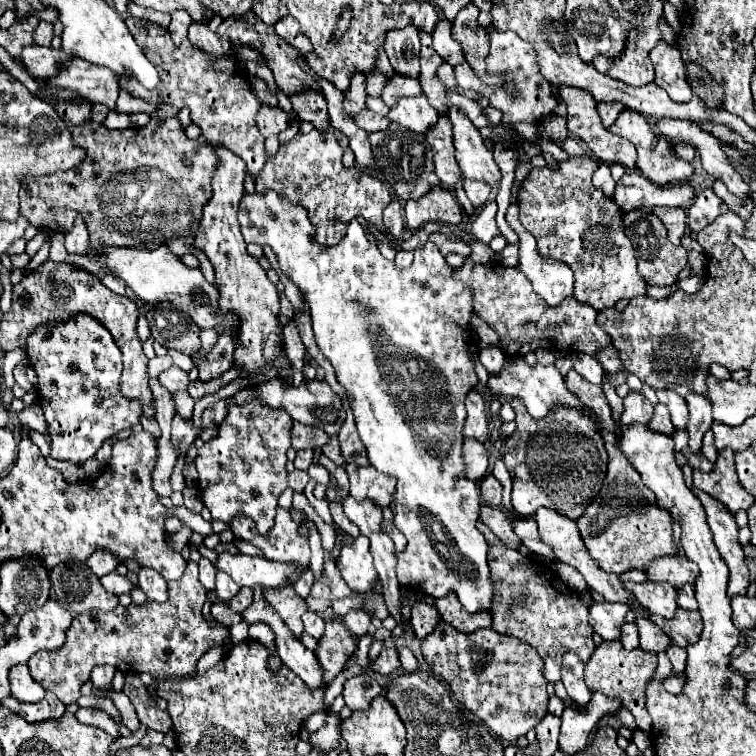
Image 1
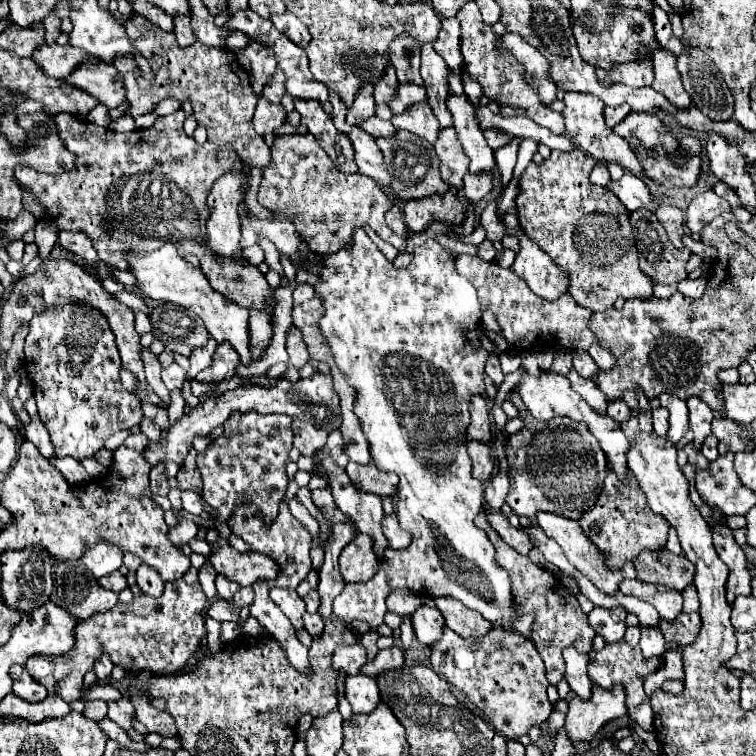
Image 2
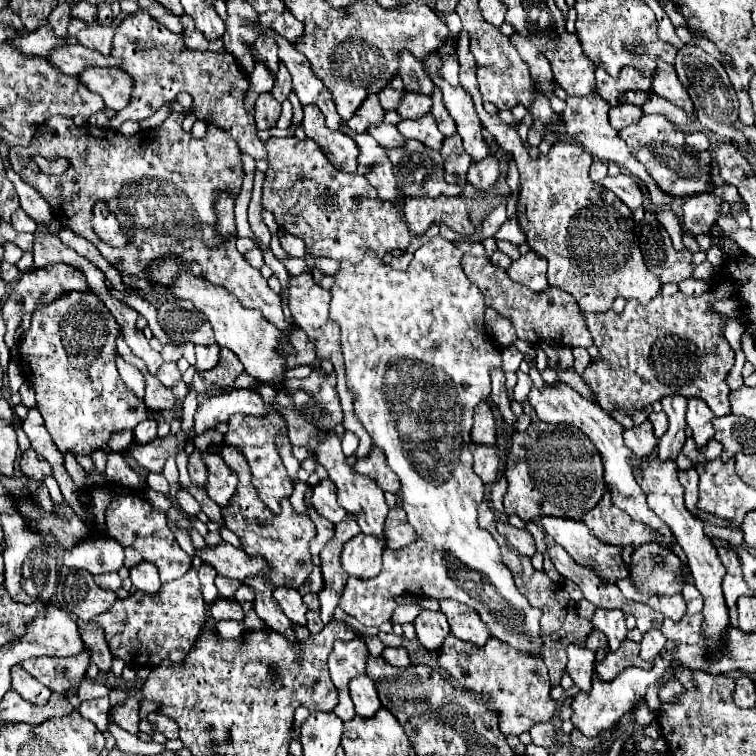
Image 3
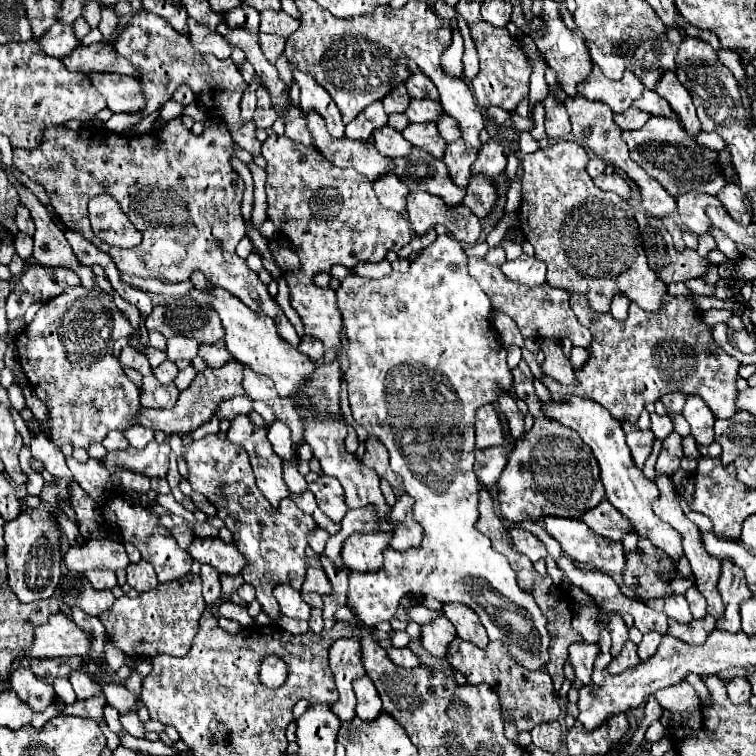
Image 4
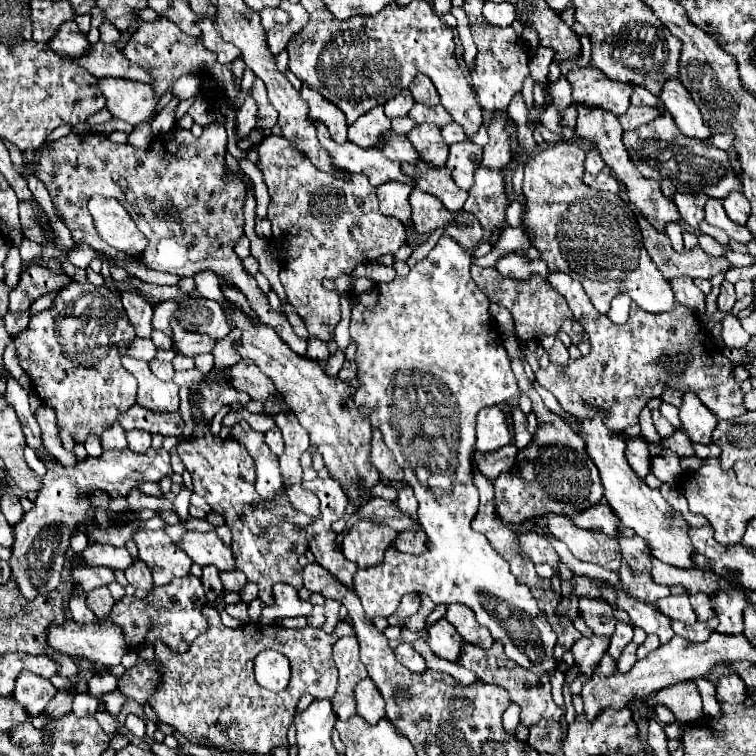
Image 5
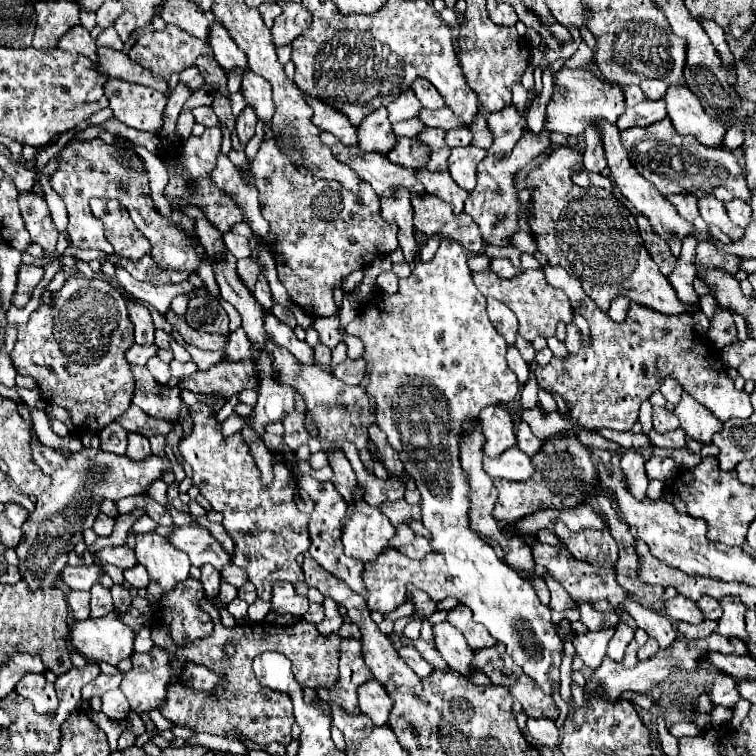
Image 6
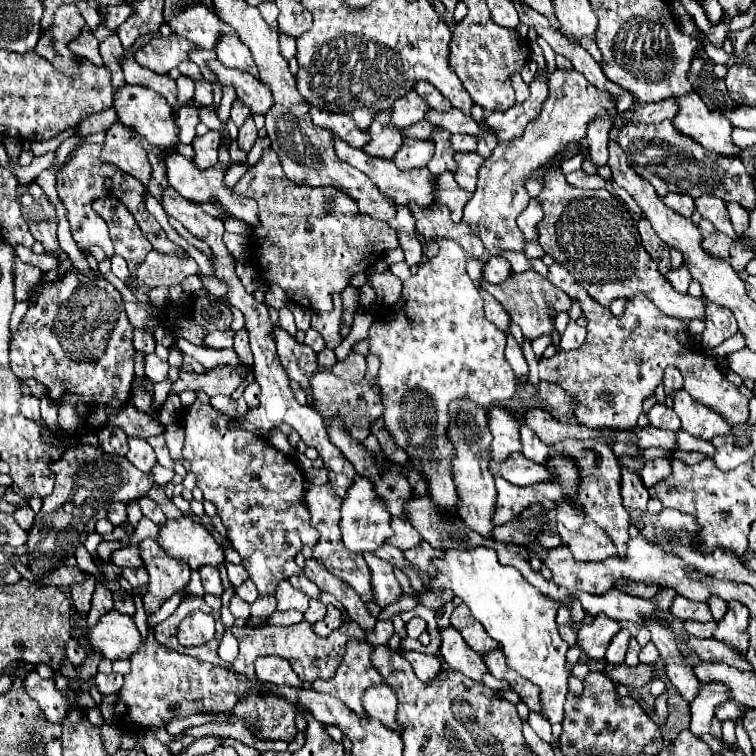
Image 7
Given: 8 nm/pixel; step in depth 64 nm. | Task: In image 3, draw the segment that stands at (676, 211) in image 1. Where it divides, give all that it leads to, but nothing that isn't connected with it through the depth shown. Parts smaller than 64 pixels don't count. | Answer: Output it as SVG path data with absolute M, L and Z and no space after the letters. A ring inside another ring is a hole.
M664 208L664 210L658 212L658 220L660 220L660 224L666 228L666 232L670 234L670 238L672 238L672 242L674 242L674 248L684 250L684 244L682 244L682 234L684 234L684 230L682 230L680 218L678 218L670 208Z

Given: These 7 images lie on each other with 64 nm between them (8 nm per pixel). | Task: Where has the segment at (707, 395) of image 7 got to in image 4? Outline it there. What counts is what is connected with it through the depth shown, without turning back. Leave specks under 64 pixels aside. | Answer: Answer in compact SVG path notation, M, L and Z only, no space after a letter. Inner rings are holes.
M568 290L568 294L570 294L570 308L572 308L574 316L578 318L578 322L592 332L592 342L590 342L590 358L584 362L582 368L578 368L578 370L574 368L574 374L578 380L576 386L564 386L550 376L540 378L540 382L550 390L552 398L556 402L566 400L568 396L580 396L580 398L588 398L588 400L602 404L620 422L622 420L636 422L646 404L658 402L666 392L684 392L684 394L700 396L706 402L706 406L714 412L716 418L730 418L738 412L736 372L740 368L740 362L734 356L726 354L712 340L710 326L702 320L702 314L692 306L692 302L688 298L666 296L666 304L658 312L644 312L642 308L638 308L638 304L632 302L630 310L628 310L628 320L618 322L610 314L594 312L588 306L584 294L574 292L574 290Z

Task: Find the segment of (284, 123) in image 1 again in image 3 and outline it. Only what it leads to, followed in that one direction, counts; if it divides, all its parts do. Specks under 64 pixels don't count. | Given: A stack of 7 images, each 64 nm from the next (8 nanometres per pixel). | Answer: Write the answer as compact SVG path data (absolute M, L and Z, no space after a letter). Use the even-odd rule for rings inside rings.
M260 94L256 100L256 128L258 130L270 130L276 126L276 120L280 118L282 106L272 98L272 94Z

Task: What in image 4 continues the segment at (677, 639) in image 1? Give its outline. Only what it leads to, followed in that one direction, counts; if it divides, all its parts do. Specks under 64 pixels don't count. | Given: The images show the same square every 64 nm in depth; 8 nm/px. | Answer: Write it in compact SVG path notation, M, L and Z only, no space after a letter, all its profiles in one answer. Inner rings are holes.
M706 616L704 620L692 620L690 624L678 624L676 620L668 620L668 634L676 636L688 644L704 644L708 634L716 628L716 618Z

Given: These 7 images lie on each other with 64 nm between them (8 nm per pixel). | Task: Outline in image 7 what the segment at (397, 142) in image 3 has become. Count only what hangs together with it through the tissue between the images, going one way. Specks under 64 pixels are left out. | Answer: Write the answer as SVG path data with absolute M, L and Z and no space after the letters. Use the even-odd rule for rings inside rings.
M406 138L406 144L402 144L398 156L394 156L394 164L402 170L426 168L432 154L434 154L434 144L430 140Z

